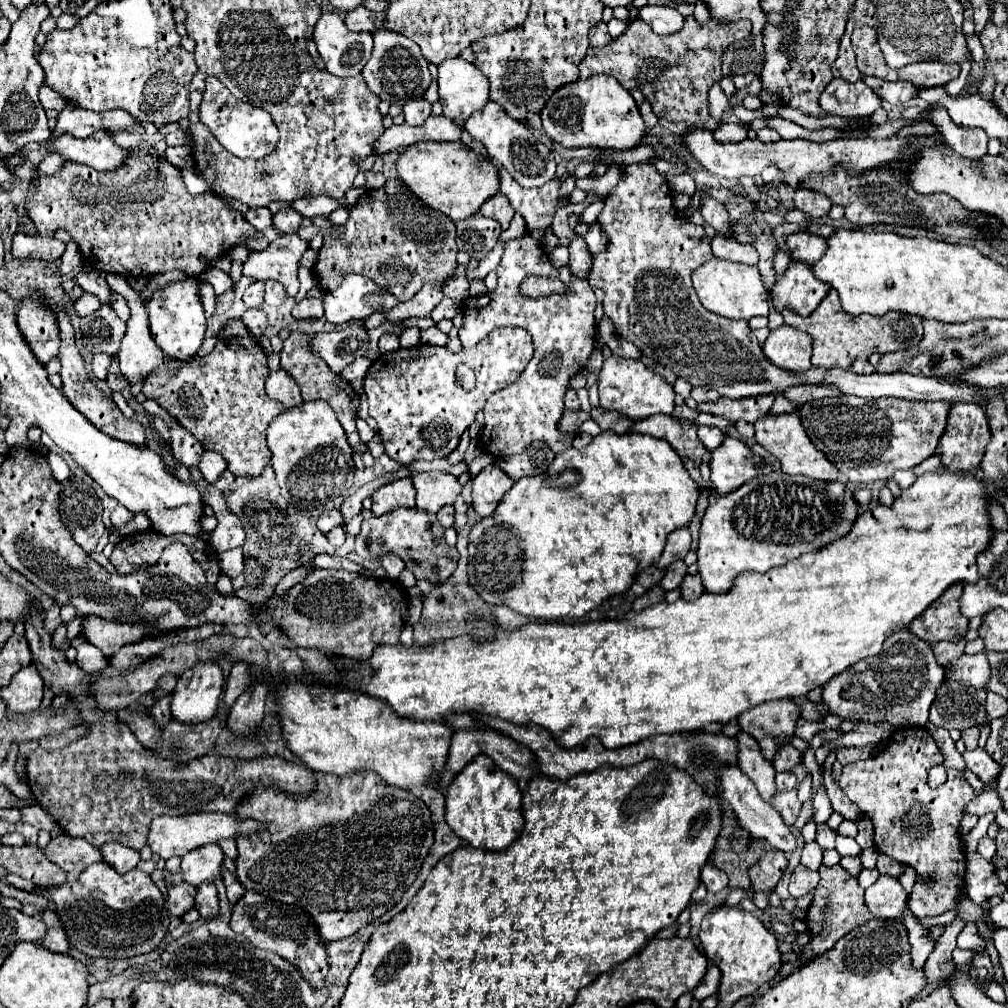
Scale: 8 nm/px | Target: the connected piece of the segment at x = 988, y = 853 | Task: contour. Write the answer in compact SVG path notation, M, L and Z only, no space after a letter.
M983 837L983 839L979 841L977 851L979 851L987 861L989 861L989 859L995 855L995 841L993 841L993 839L989 839L989 837Z

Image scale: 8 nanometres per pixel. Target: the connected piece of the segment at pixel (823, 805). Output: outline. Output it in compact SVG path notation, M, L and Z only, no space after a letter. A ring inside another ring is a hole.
M822 776L822 783L818 787L817 793L815 793L815 815L813 815L813 821L815 823L825 823L829 817L831 817L831 813L833 813L833 807L831 807L831 803L829 803L829 799L827 799L827 795L825 795L825 786L823 783L823 776Z

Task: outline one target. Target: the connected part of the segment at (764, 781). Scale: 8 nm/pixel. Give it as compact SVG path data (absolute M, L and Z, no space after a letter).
M739 731L735 735L735 739L737 739L737 747L739 747L739 755L737 755L739 761L737 763L739 763L741 771L755 783L759 795L765 801L771 801L775 795L775 769L773 769L773 765L763 759L757 741L751 735Z

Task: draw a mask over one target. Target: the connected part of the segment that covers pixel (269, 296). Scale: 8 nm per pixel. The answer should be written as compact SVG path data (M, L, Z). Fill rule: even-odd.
M265 281L265 303L267 305L281 305L285 299L285 287L281 283L275 283L275 281Z

